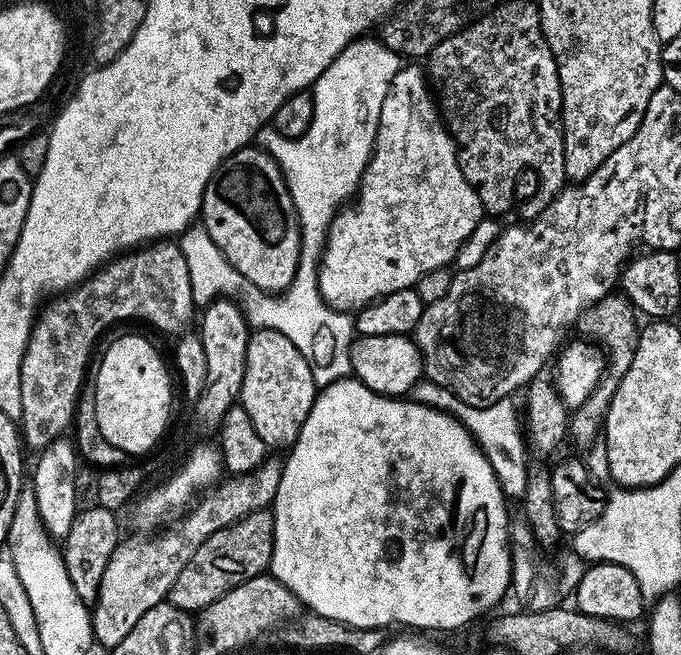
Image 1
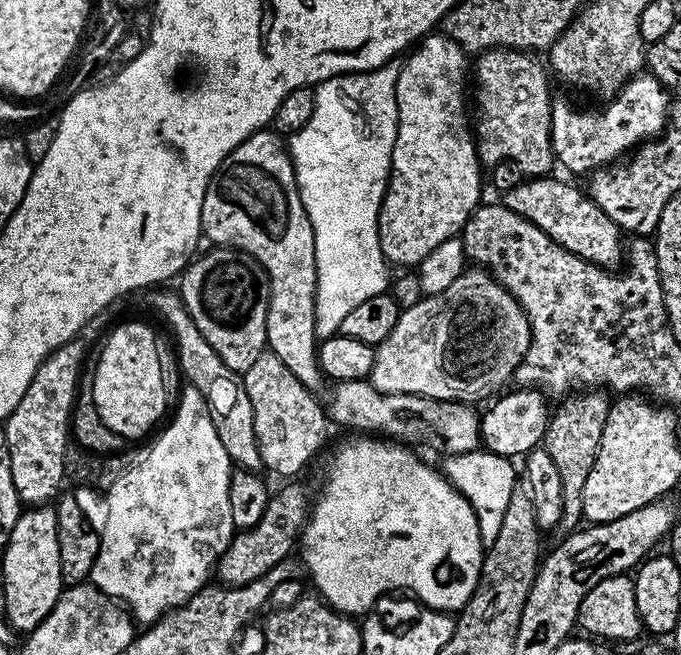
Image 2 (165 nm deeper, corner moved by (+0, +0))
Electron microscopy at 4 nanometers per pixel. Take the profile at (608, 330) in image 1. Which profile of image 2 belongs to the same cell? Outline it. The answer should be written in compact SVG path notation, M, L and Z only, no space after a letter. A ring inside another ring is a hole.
M588 390L583 394L569 395L563 401L565 404L557 412L555 409L551 413L548 428L544 431L542 447L548 451L554 466L558 468L558 478L562 478L564 509L562 510L559 531L564 534L577 531L582 524L584 514L582 489L586 486L586 478L590 478L590 470L594 470L594 458L598 458L602 430L606 426L610 407L610 400L607 398L609 399L600 390Z

